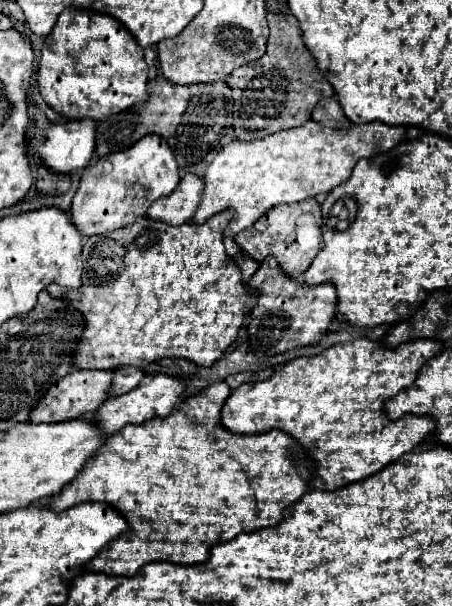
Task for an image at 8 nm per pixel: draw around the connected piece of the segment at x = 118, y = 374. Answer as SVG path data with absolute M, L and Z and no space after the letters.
M119 367L113 371L113 383L109 387L109 395L129 393L143 379L143 371L135 367Z

